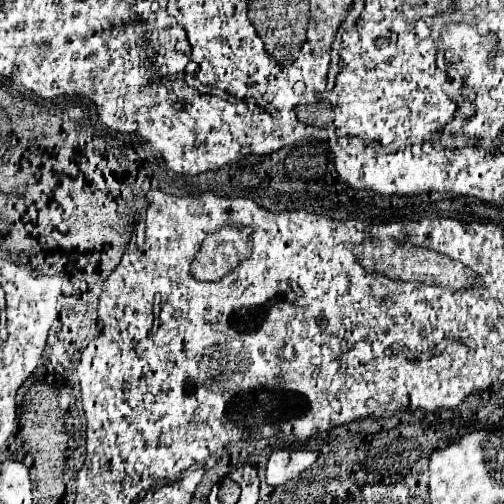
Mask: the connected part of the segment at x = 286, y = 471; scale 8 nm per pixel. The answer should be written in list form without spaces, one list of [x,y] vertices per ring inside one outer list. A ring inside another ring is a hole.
[[[276,449],[272,451],[268,459],[266,469],[266,481],[270,487],[278,487],[286,483],[292,477],[298,477],[302,471],[306,471],[314,461],[318,453],[308,449]]]

